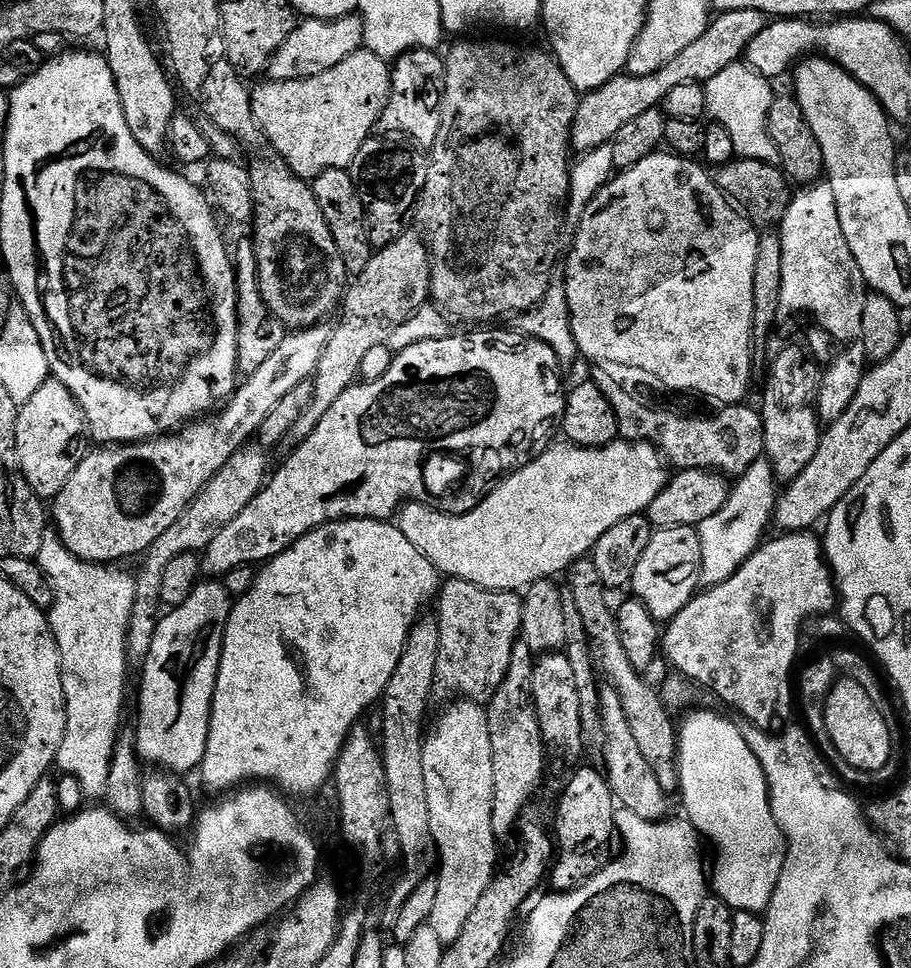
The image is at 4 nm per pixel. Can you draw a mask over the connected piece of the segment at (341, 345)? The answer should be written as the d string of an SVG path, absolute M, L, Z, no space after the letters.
M409 230L393 244L373 251L366 270L358 274L347 285L339 309L340 325L335 325L330 334L330 342L326 342L326 350L322 353L322 362L318 362L316 375L311 382L314 386L314 398L310 398L310 406L306 406L306 414L294 422L294 428L286 437L289 445L301 444L322 422L326 410L346 394L353 384L360 380L362 357L374 346L388 343L390 334L402 326L420 308L429 303L432 290L432 262L430 249L423 239L420 240Z

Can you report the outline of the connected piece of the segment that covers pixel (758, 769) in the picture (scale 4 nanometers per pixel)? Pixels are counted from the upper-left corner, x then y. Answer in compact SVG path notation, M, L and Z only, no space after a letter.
M691 712L678 724L678 797L680 796L684 803L684 812L688 815L685 816L687 823L691 824L705 841L712 840L716 847L716 873L712 876L711 891L721 896L735 911L767 913L784 869L788 846L778 822L774 822L766 774L758 758L754 758L754 750L750 750L741 725L731 724L726 717L719 716L716 712Z

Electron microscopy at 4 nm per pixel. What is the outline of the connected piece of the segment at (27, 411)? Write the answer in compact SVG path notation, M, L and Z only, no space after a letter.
M48 379L45 384L38 386L38 391L34 393L34 398L30 398L30 402L19 405L16 414L16 457L26 482L30 482L34 494L41 500L51 501L62 490L62 486L70 482L70 474L74 474L82 459L80 435L85 435L85 432L86 421L80 404L58 379Z

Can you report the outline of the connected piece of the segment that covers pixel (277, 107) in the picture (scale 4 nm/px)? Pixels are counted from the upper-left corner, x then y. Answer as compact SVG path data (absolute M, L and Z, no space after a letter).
M361 50L350 54L350 58L346 58L342 62L338 62L338 66L334 66L330 70L326 70L317 76L311 76L305 80L269 80L265 79L264 84L260 84L257 88L251 89L252 94L252 109L254 110L254 118L258 122L261 133L266 140L272 143L273 148L279 159L285 160L290 171L296 176L300 176L303 180L309 182L315 180L318 174L322 174L326 170L334 170L335 168L351 169L354 162L354 154L358 154L358 150L362 150L362 146L367 142L369 136L377 131L380 115L382 110L388 105L388 100L392 97L392 70L389 61L379 57L367 50Z

